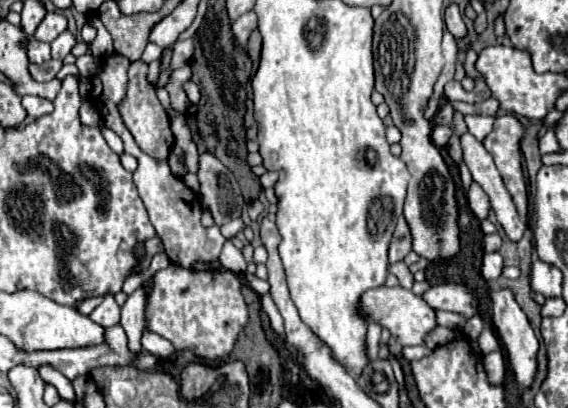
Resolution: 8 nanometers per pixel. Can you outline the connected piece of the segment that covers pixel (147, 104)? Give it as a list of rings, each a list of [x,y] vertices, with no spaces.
[[[135,61],[129,67],[129,83],[127,83],[127,95],[119,103],[119,113],[125,123],[125,127],[131,131],[135,143],[139,149],[147,155],[151,155],[155,161],[165,161],[169,155],[169,149],[173,145],[173,133],[169,129],[169,115],[165,113],[163,105],[159,103],[155,95],[155,87],[149,85],[145,79],[147,75],[147,65],[143,61]]]

